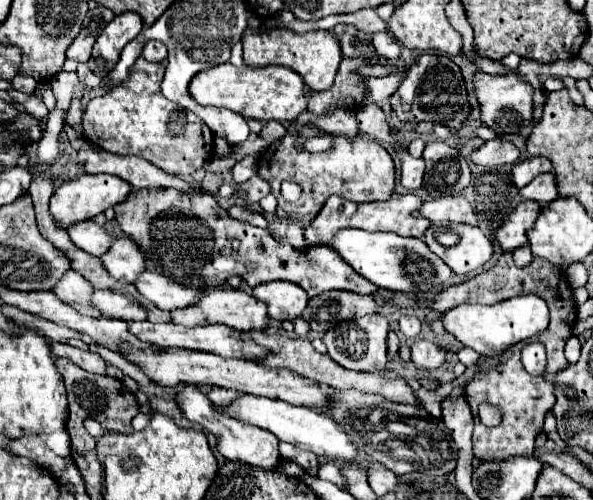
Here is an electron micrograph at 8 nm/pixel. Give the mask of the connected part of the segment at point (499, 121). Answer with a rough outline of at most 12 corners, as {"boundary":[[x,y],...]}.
{"boundary":[[476,72],[482,122],[498,136],[532,124],[534,88],[518,72]]}

